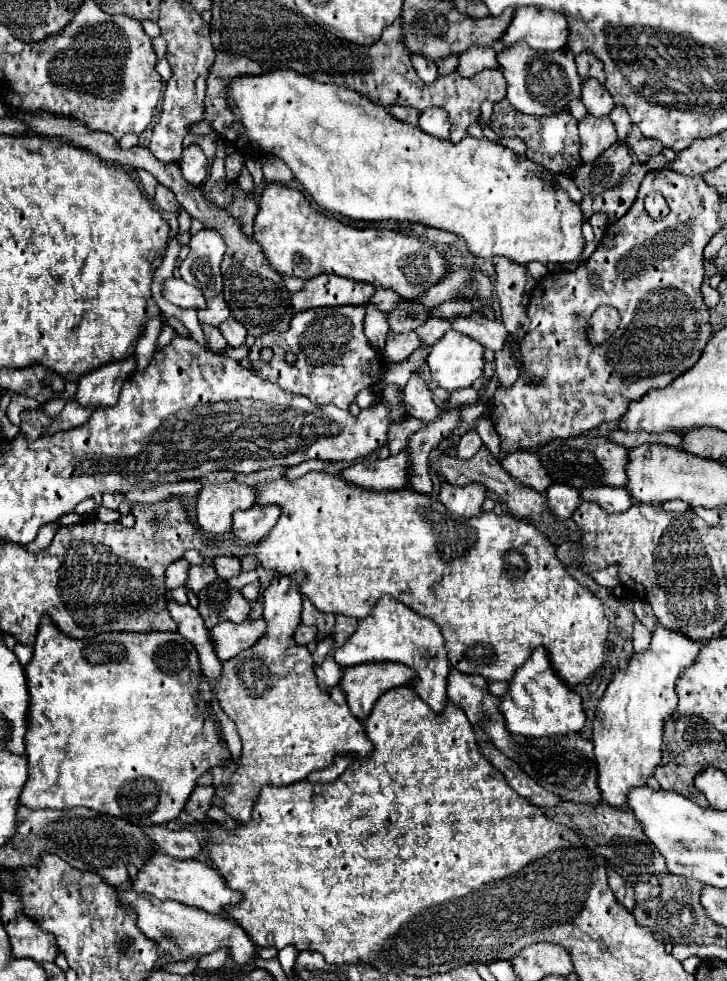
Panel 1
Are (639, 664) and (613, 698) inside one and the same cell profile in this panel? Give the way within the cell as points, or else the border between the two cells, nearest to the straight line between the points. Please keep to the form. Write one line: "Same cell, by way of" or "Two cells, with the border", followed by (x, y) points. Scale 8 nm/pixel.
Same cell, by way of (627, 683)

